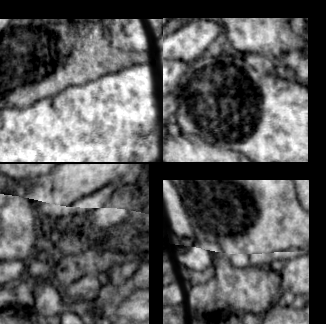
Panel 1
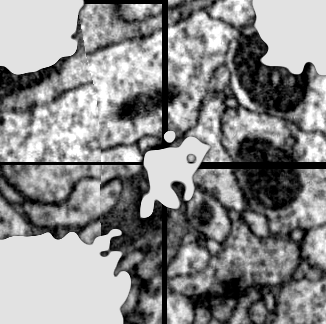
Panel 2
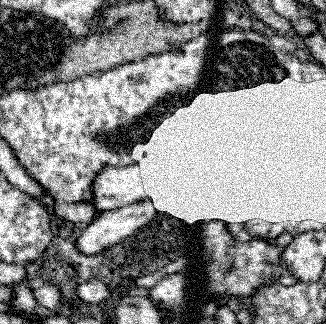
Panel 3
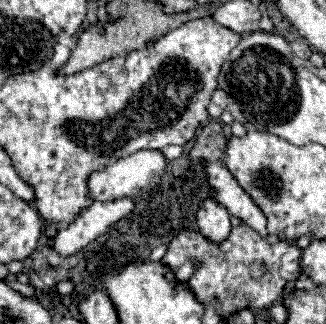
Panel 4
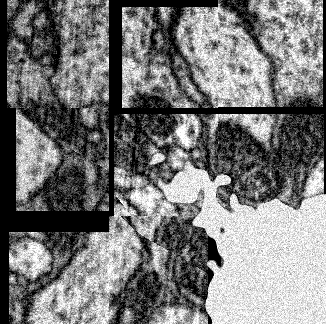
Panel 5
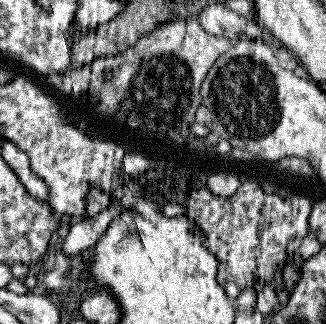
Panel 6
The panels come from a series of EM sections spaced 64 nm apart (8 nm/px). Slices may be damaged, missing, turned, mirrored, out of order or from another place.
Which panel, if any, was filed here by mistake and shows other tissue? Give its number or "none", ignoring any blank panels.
5

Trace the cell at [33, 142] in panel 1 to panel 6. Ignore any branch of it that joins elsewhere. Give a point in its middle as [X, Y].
[79, 129]

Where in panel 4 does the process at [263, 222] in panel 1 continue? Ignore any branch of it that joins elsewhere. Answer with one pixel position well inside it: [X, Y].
[298, 186]

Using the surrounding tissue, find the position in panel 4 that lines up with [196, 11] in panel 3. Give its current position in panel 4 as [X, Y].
[174, 7]

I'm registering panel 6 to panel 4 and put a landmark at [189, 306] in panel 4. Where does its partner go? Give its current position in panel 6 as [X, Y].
[196, 264]

